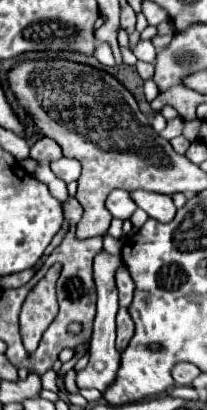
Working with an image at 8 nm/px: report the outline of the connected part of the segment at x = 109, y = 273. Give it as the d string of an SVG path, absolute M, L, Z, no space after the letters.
M105 250L101 254L95 256L95 264L93 264L93 278L97 284L97 314L95 314L95 322L93 322L93 334L91 334L91 344L89 344L89 364L85 370L77 372L77 386L91 386L97 390L105 390L113 378L115 372L119 368L119 352L115 350L115 314L117 314L117 288L115 288L115 270L121 264L121 256L109 256Z

